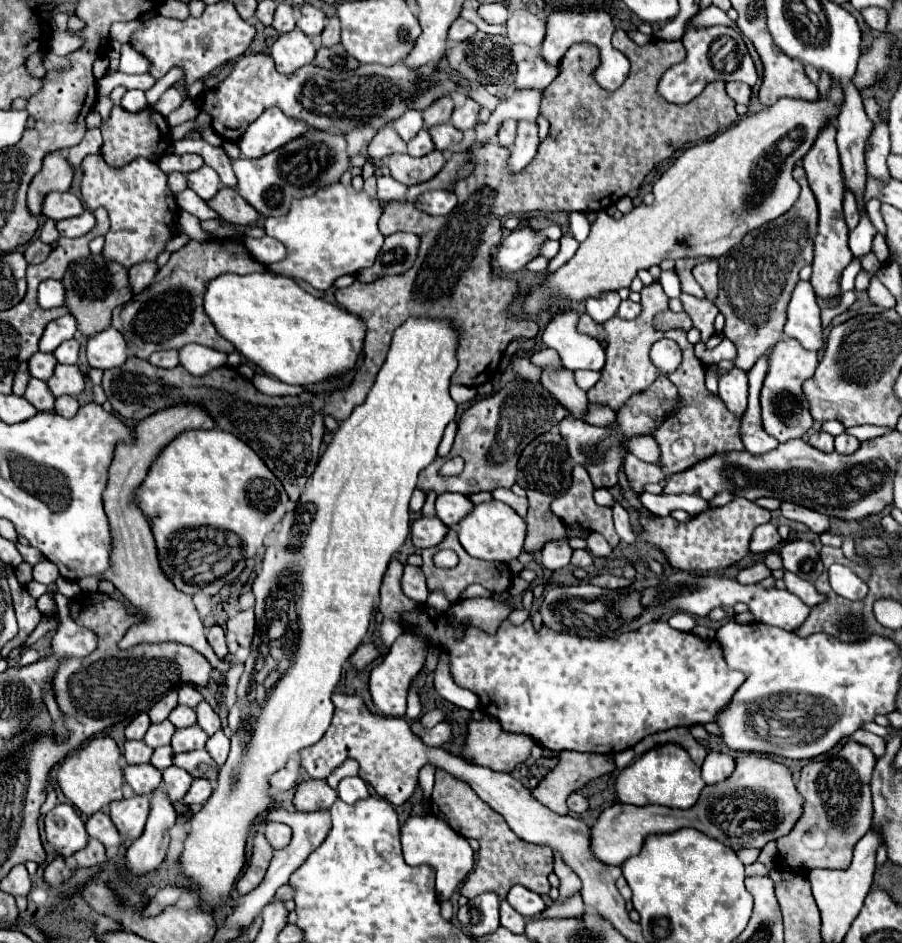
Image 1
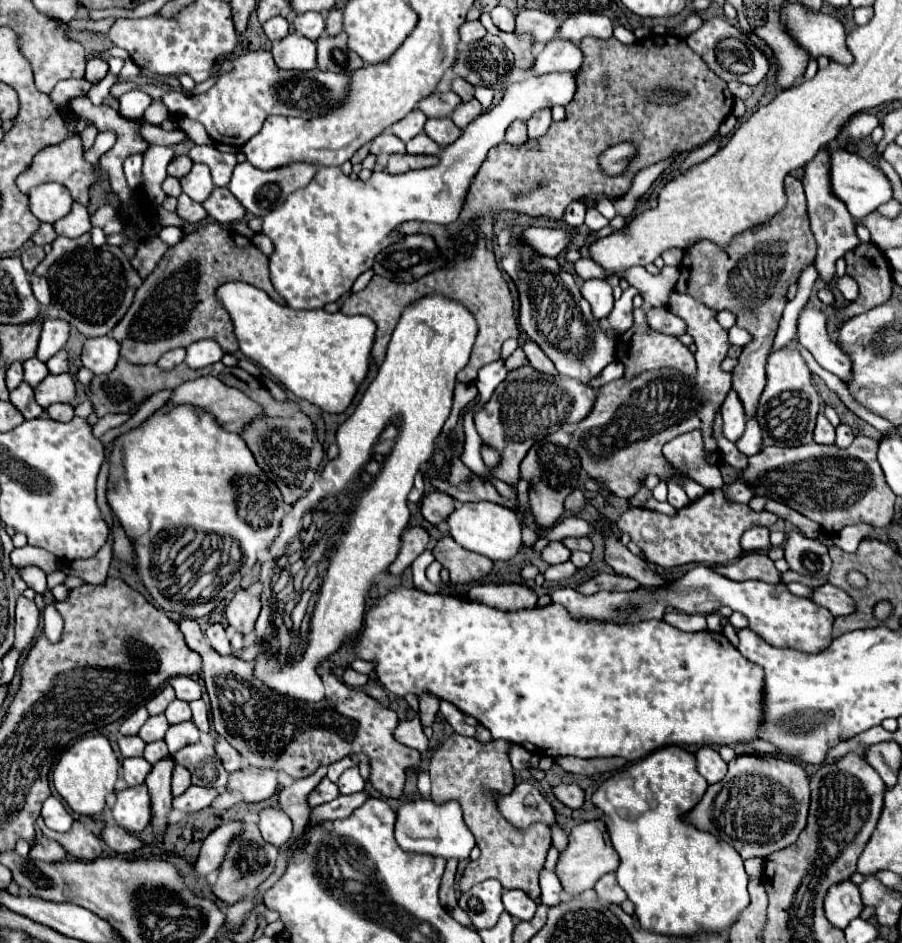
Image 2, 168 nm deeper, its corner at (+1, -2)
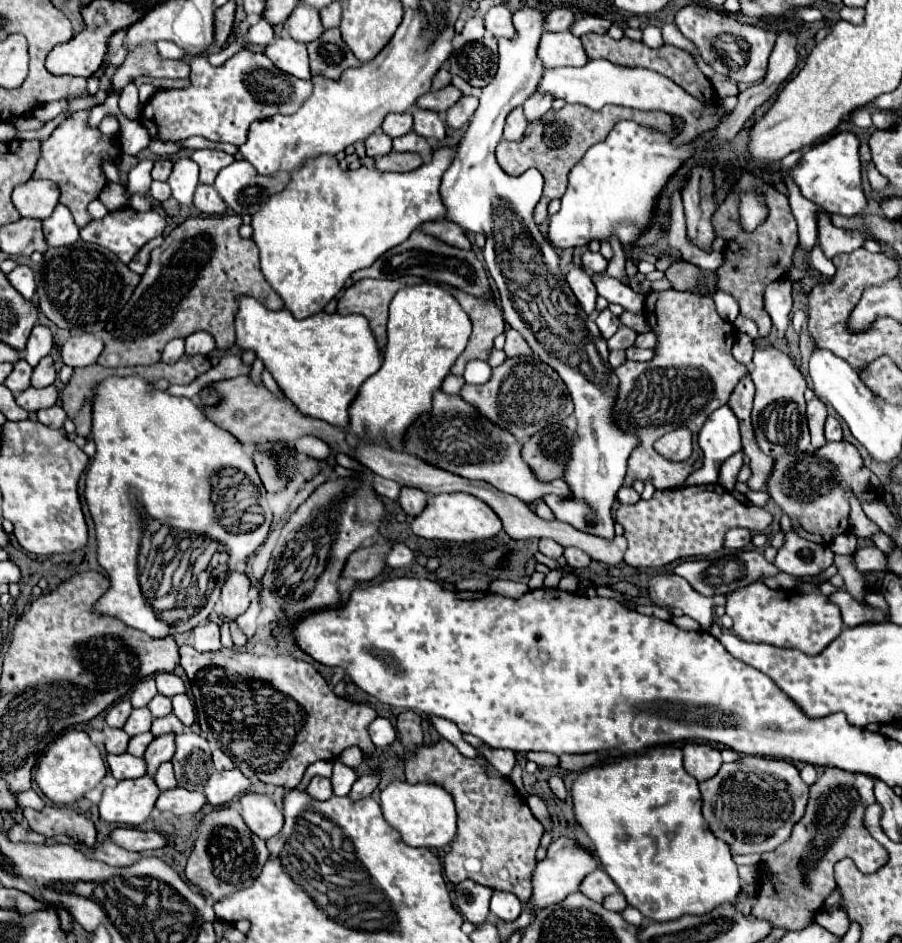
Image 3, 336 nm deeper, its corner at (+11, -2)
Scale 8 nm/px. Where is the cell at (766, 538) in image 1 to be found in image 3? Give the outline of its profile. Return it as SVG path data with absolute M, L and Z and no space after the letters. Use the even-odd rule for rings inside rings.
M730 529L724 539L724 547L728 549L744 549L752 543L752 533L748 529Z

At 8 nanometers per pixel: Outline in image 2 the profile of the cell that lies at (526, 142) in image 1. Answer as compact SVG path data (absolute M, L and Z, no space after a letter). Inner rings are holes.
M548 107L536 111L536 115L528 119L528 139L540 139L548 131L550 123L552 123L552 111Z

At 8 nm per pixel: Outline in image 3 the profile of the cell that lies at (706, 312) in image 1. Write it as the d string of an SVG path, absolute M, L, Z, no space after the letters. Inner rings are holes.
M668 289L648 293L644 305L644 315L652 325L652 331L658 335L656 357L648 363L626 361L616 369L620 383L612 417L622 431L630 431L640 439L640 445L636 445L628 457L624 487L632 487L634 481L652 481L656 489L668 489L682 485L692 471L702 467L704 455L698 447L698 431L712 411L728 403L730 391L736 387L738 379L748 373L748 369L732 357L732 345L738 333L732 323L718 317L710 297ZM680 425L686 425L692 432L693 451L686 461L672 463L660 457L652 445L658 437Z

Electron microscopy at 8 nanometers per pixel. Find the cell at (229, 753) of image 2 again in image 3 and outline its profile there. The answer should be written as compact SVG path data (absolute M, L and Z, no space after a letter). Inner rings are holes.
M214 749L214 751L212 751L212 759L214 759L214 767L216 767L218 771L222 771L222 769L232 769L232 767L234 767L232 759L230 759L226 753L222 753L220 749Z

